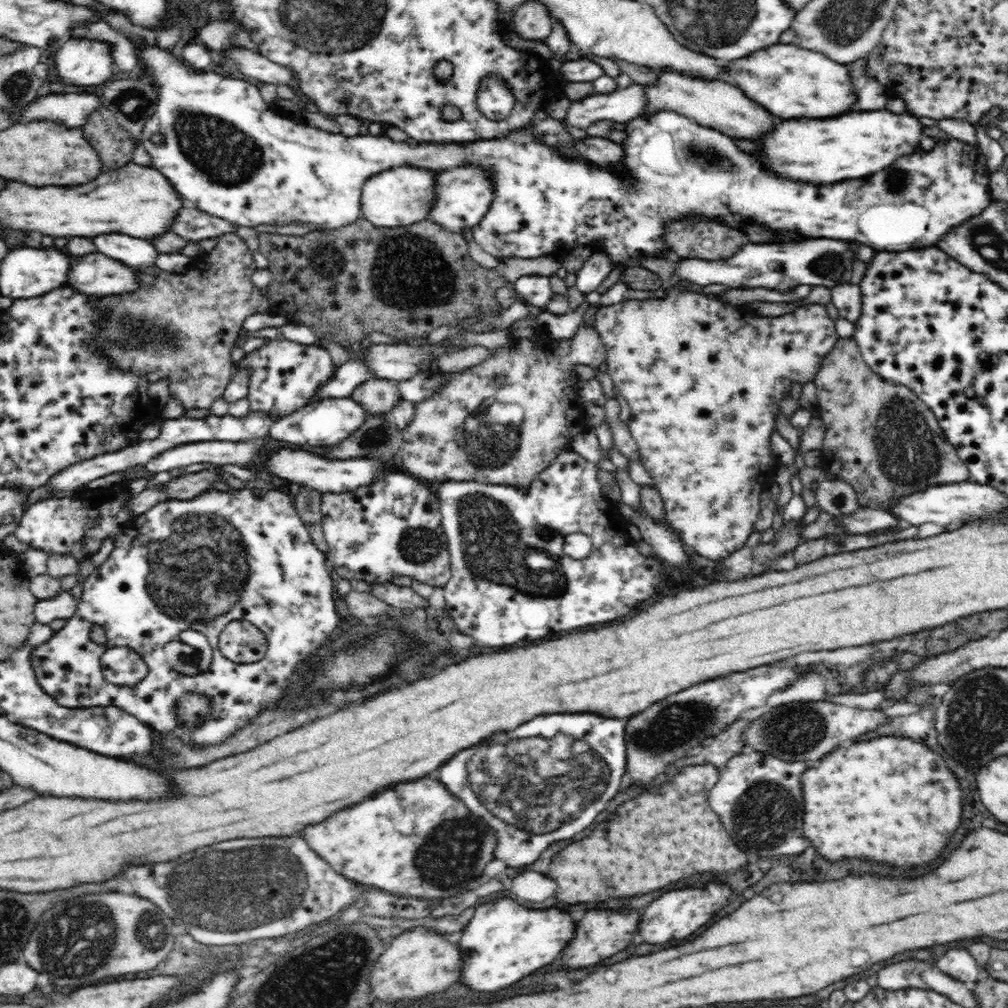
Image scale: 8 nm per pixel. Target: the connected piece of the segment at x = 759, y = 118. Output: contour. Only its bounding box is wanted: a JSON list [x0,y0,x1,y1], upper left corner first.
[638,68,774,140]

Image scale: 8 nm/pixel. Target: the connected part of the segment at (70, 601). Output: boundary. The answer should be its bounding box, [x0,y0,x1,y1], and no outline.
[35,591,78,625]

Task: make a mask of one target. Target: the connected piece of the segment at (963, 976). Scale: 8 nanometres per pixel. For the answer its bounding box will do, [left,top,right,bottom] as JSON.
[936,950,981,985]

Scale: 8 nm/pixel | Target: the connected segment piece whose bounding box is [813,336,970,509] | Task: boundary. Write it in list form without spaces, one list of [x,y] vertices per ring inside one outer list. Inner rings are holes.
[[[839,337],[839,342],[835,344],[833,351],[823,360],[823,364],[820,364],[820,370],[818,371],[818,374],[816,374],[816,378],[814,378],[813,382],[816,385],[817,403],[820,406],[818,417],[826,424],[824,444],[820,449],[823,452],[824,467],[827,470],[828,475],[843,480],[843,482],[847,482],[849,486],[856,491],[857,502],[860,507],[873,506],[874,508],[886,509],[890,508],[890,504],[892,504],[894,500],[900,499],[902,496],[910,496],[918,492],[924,492],[924,490],[930,488],[930,486],[970,480],[970,471],[968,470],[968,467],[966,467],[964,461],[957,455],[956,448],[954,448],[950,442],[946,442],[946,438],[944,438],[945,434],[942,434],[942,428],[938,426],[938,420],[936,420],[936,416],[932,414],[932,410],[908,387],[905,387],[903,384],[896,384],[895,382],[886,380],[872,371],[870,366],[868,366],[868,363],[864,361],[862,354],[860,354],[858,344],[856,344],[856,341],[853,338]]]

